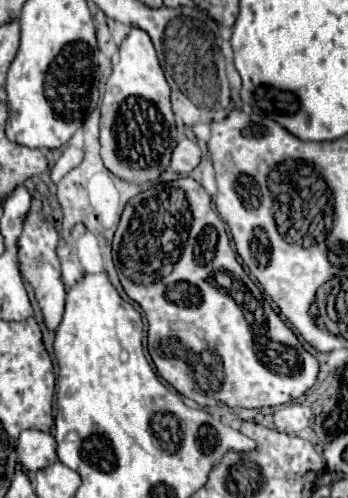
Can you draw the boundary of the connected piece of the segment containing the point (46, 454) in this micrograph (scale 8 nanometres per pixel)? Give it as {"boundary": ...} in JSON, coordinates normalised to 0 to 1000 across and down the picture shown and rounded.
{"boundary":[[[69,863],[52,880],[46,904],[52,904],[57,928],[86,948],[103,948],[167,924],[155,876],[138,867],[115,867],[115,863]]]}

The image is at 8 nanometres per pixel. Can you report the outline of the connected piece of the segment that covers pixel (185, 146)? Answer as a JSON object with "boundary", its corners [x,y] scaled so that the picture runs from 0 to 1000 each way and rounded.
{"boundary":[[[523,277],[511,289],[506,289],[506,301],[494,305],[494,317],[489,317],[489,333],[534,353],[546,349],[575,325],[575,297],[557,281],[540,281],[540,277]]]}

